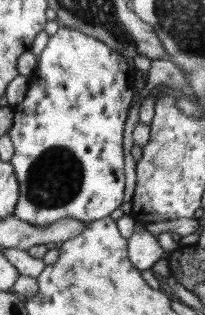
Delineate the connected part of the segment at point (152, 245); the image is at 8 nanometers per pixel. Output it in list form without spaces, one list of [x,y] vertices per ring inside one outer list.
[[[143,221],[135,222],[134,232],[127,241],[129,259],[139,271],[151,269],[162,257],[167,258],[170,254],[159,245],[157,238],[145,229]]]

